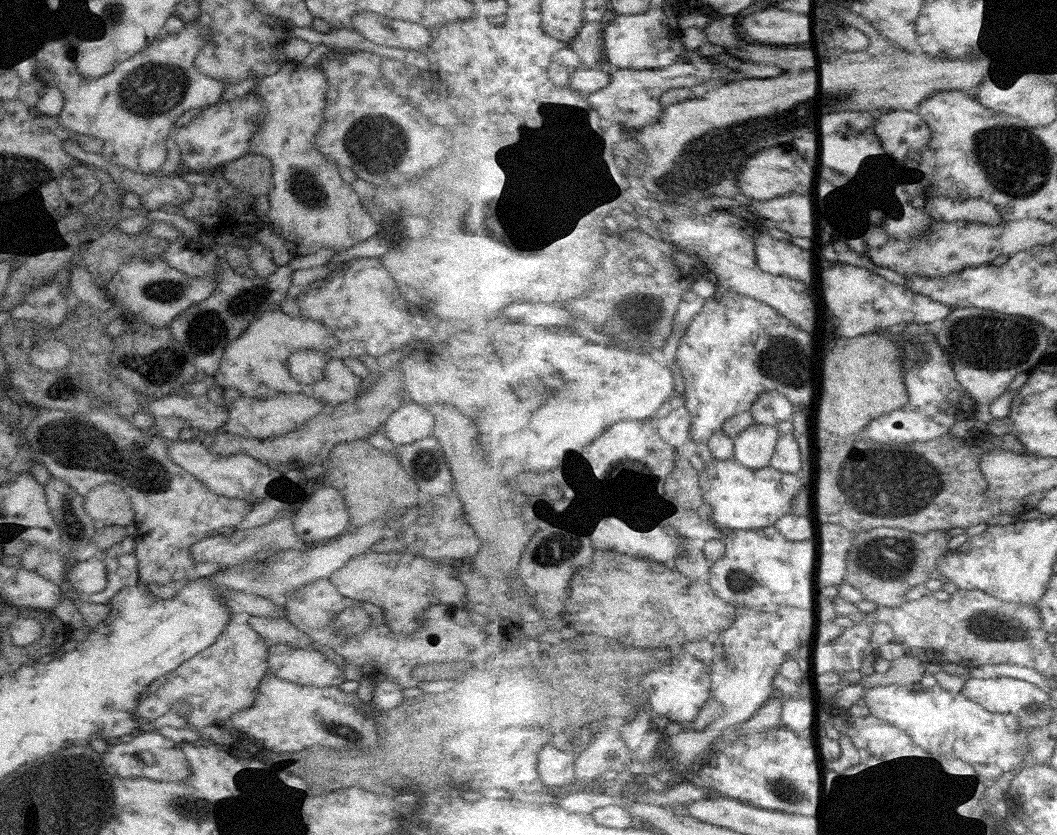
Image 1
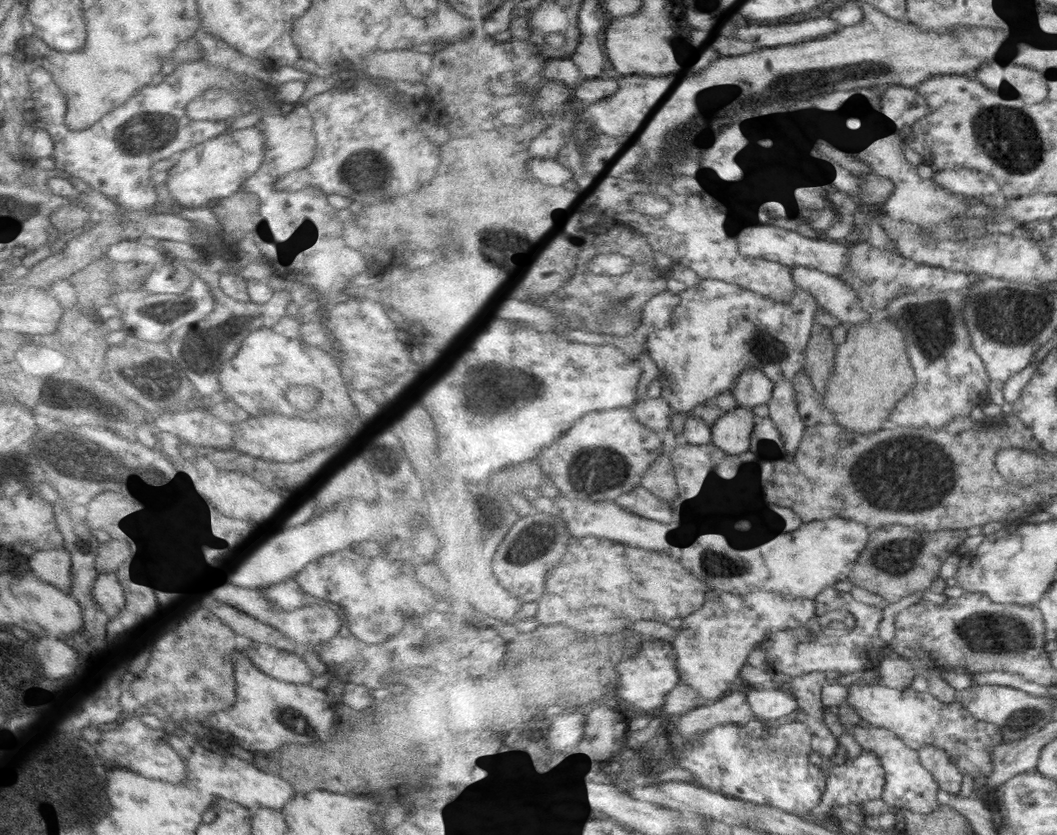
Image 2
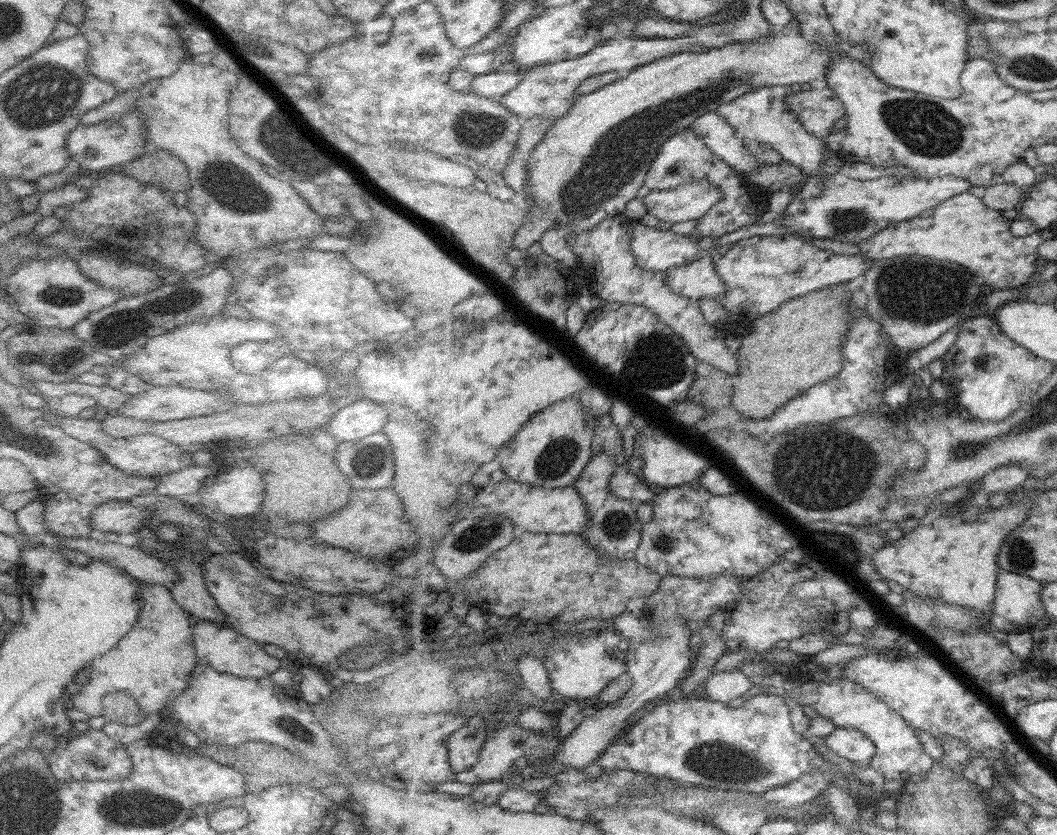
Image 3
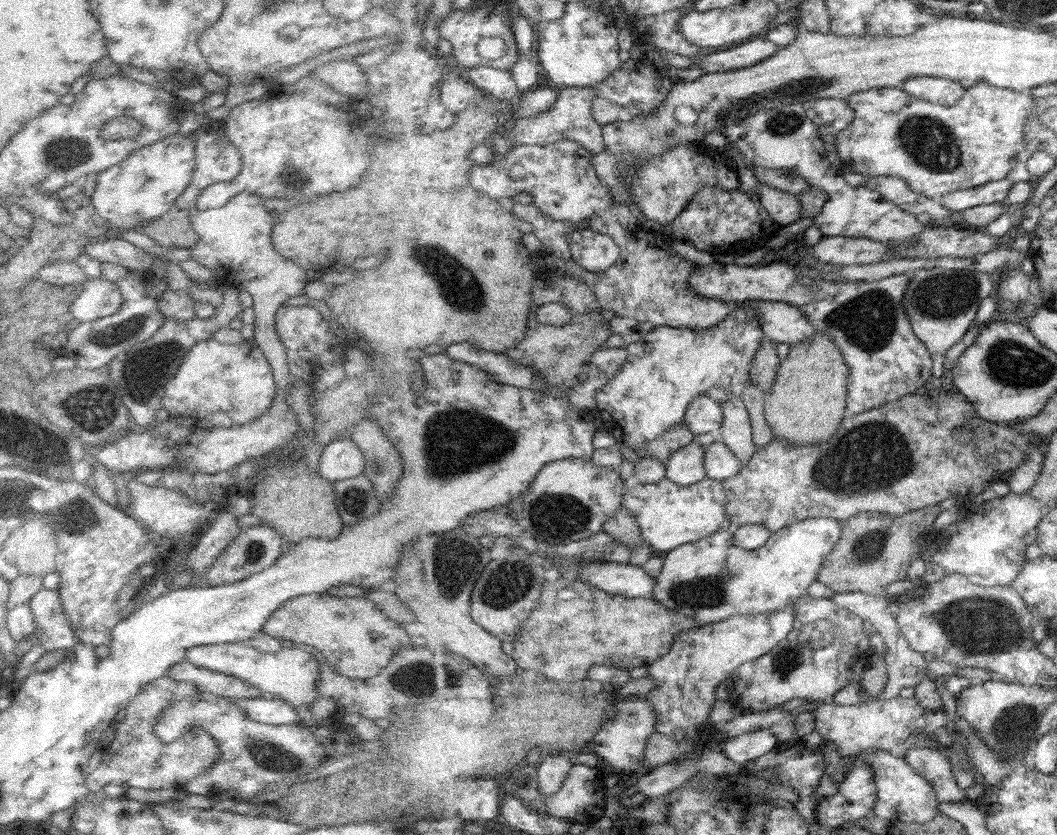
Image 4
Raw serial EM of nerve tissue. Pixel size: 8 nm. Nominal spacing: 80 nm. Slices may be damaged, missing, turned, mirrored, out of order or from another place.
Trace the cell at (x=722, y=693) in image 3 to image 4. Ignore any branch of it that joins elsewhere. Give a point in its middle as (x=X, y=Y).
(x=743, y=749)

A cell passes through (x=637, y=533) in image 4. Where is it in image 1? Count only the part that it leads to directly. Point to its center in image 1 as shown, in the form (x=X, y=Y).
(x=684, y=487)

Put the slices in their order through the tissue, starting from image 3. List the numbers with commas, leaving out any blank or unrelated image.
3, 1, 2, 4

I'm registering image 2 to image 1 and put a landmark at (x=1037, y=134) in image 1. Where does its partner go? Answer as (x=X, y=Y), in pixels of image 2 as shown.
(x=1030, y=111)

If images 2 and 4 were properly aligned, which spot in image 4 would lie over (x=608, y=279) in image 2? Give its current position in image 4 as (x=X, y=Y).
(x=553, y=329)

